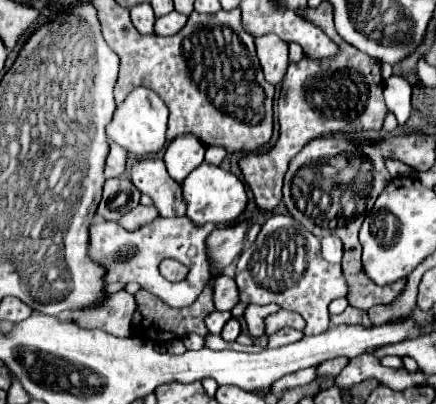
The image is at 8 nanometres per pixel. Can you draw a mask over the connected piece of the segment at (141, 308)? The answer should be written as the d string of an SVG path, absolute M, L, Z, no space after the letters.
M213 281L207 283L205 289L203 289L203 293L197 297L197 301L195 301L193 305L185 307L185 309L169 309L165 303L153 301L153 295L151 295L149 291L143 291L143 289L139 289L139 291L135 293L135 301L137 301L137 309L135 309L133 321L131 321L133 331L135 331L137 335L141 333L141 337L151 339L151 341L155 341L155 343L159 343L159 341L171 341L171 339L175 339L177 335L179 335L179 339L181 339L181 337L185 337L187 333L199 333L201 337L207 335L207 327L205 327L203 319L205 319L211 311L215 311L215 307L213 307Z

